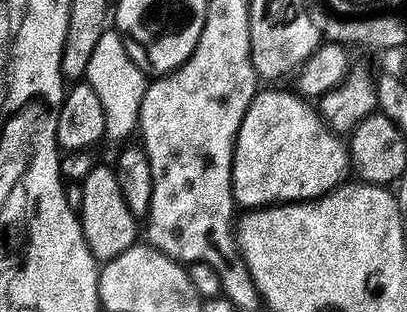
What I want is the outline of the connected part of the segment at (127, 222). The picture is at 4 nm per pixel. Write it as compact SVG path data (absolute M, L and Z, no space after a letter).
M92 166L88 176L79 184L78 190L80 190L78 216L81 231L93 257L97 261L107 261L133 247L137 242L136 223L138 219L130 213L122 197L122 189L118 189L118 177L115 170L111 166Z

